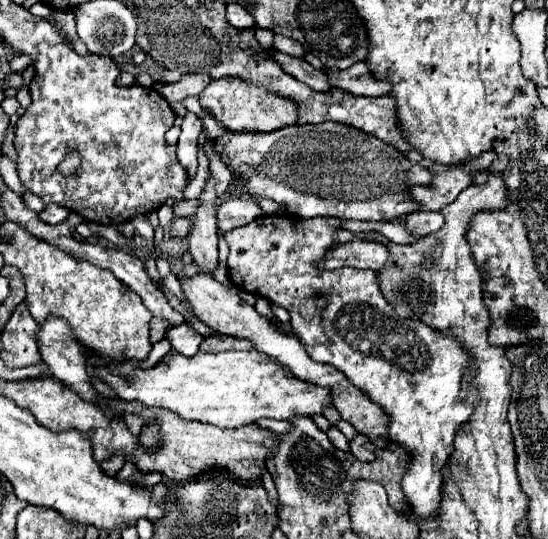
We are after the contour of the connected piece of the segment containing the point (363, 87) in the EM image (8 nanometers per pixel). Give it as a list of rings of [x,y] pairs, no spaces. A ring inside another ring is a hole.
[[[367,62],[353,64],[347,70],[327,70],[331,80],[339,84],[341,90],[353,92],[355,96],[387,96],[391,94],[391,82],[389,80],[379,80],[375,74],[369,70]]]

